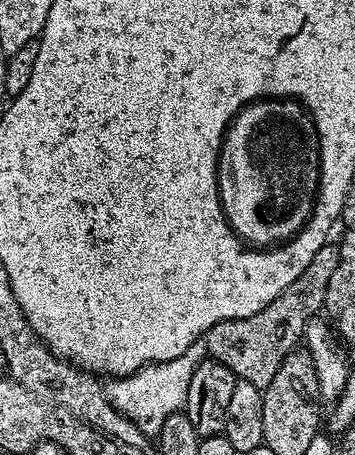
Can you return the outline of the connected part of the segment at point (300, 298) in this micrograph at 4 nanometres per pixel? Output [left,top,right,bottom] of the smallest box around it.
[203,241,339,389]

